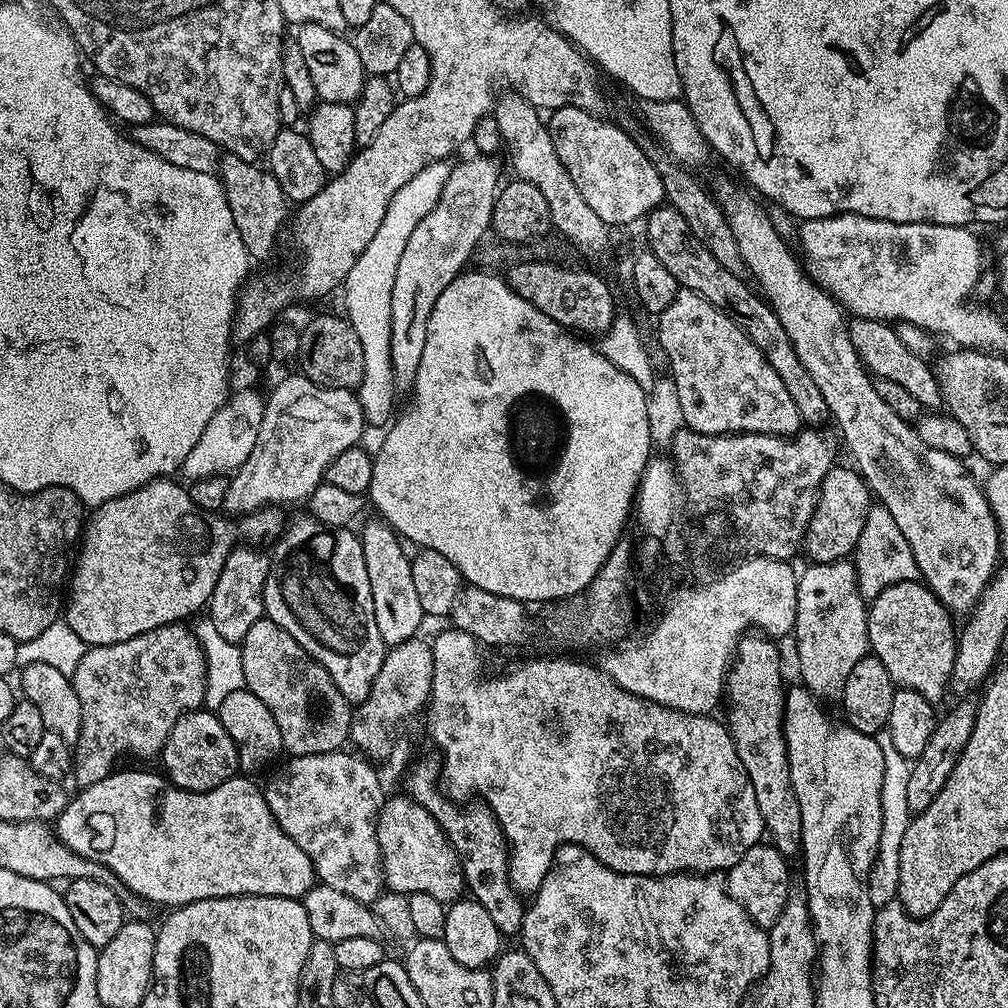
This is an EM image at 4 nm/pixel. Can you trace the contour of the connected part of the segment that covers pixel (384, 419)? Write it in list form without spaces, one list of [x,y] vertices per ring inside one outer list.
[[[442,160],[427,164],[418,170],[418,174],[414,174],[414,178],[410,178],[410,182],[406,182],[406,186],[402,186],[402,190],[398,190],[398,194],[394,194],[394,198],[390,198],[382,226],[378,226],[374,238],[370,238],[370,246],[362,250],[342,285],[343,291],[348,291],[344,296],[343,311],[354,326],[354,334],[358,334],[358,342],[362,342],[362,354],[366,358],[366,370],[362,374],[358,395],[364,419],[369,425],[387,425],[394,416],[392,396],[397,395],[397,390],[392,381],[390,362],[390,290],[394,290],[398,258],[402,258],[402,250],[406,250],[406,241],[418,222],[422,222],[422,218],[434,210],[452,170],[453,165]]]

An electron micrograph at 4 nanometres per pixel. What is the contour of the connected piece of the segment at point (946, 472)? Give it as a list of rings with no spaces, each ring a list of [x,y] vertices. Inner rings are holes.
[[[730,180],[718,181],[716,188],[714,187],[714,195],[730,230],[734,230],[738,250],[742,250],[742,260],[748,267],[748,276],[760,283],[759,291],[774,310],[778,322],[782,322],[782,330],[786,330],[790,342],[794,342],[794,350],[797,351],[802,366],[806,366],[810,378],[814,378],[818,390],[822,390],[829,417],[833,421],[836,419],[836,424],[844,435],[844,444],[852,451],[852,456],[856,459],[855,467],[868,483],[869,492],[884,508],[890,510],[906,542],[910,542],[910,550],[914,554],[916,568],[923,583],[928,585],[949,612],[971,613],[1002,560],[1000,528],[996,525],[996,516],[988,504],[987,491],[981,485],[980,488],[976,485],[975,478],[964,469],[965,461],[961,457],[926,446],[926,442],[918,438],[915,427],[909,421],[898,418],[898,414],[894,414],[894,410],[890,410],[890,406],[882,402],[873,377],[858,358],[854,344],[850,342],[848,323],[841,305],[831,292],[821,288],[801,263],[799,266],[788,253],[788,242],[774,230],[769,213],[760,209],[761,201],[743,196]]]

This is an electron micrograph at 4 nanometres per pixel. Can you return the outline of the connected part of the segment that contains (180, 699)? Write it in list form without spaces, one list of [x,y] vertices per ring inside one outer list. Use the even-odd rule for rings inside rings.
[[[184,622],[138,634],[138,638],[126,638],[126,642],[89,647],[70,677],[74,694],[78,694],[78,702],[82,702],[82,730],[74,745],[74,777],[80,786],[102,782],[102,778],[111,776],[123,756],[141,756],[144,760],[159,757],[170,730],[174,730],[174,722],[185,712],[203,705],[205,674],[202,646],[195,631]]]

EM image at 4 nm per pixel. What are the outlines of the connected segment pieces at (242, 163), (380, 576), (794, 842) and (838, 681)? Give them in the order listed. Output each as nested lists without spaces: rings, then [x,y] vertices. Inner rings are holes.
[[[225,153],[221,157],[218,176],[227,196],[227,205],[234,217],[234,224],[249,257],[253,261],[268,259],[276,246],[288,206],[287,196],[277,179],[261,165],[238,158],[232,153]]]
[[[383,519],[368,520],[364,529],[359,529],[358,535],[362,546],[362,558],[366,558],[366,574],[370,574],[370,594],[374,598],[374,622],[378,622],[378,634],[382,634],[385,645],[401,644],[413,639],[420,628],[420,623],[426,620],[422,610],[422,602],[418,602],[418,593],[414,591],[414,574],[412,561],[402,554],[399,546],[401,537],[394,531],[391,524],[385,524]]]
[[[745,634],[736,643],[736,653],[732,656],[726,681],[726,700],[732,703],[728,708],[726,727],[732,733],[732,741],[738,750],[738,758],[742,758],[750,786],[754,786],[754,798],[758,798],[758,810],[762,814],[765,833],[781,855],[792,858],[800,849],[800,807],[790,782],[788,751],[784,745],[786,683],[784,684],[784,676],[780,673],[780,652],[776,649],[776,644],[775,639],[763,634]]]
[[[851,559],[815,562],[799,573],[796,589],[796,660],[800,663],[803,687],[817,700],[843,701],[846,678],[854,666],[869,655],[868,609],[856,581],[856,566]]]

